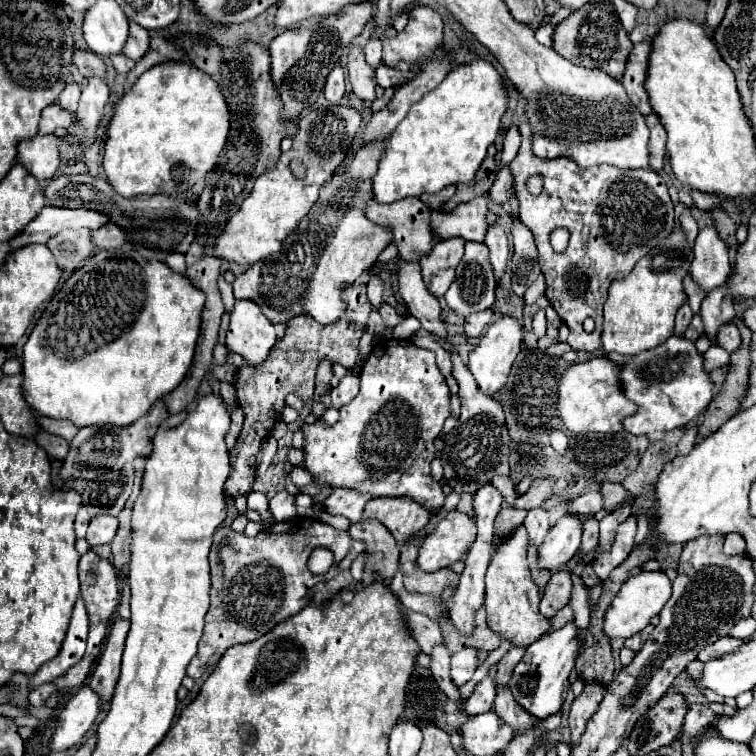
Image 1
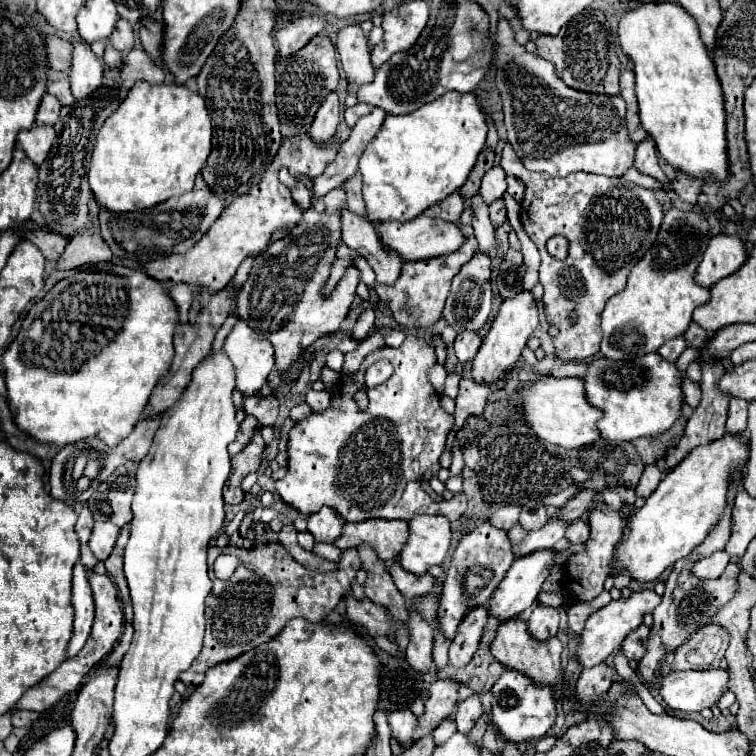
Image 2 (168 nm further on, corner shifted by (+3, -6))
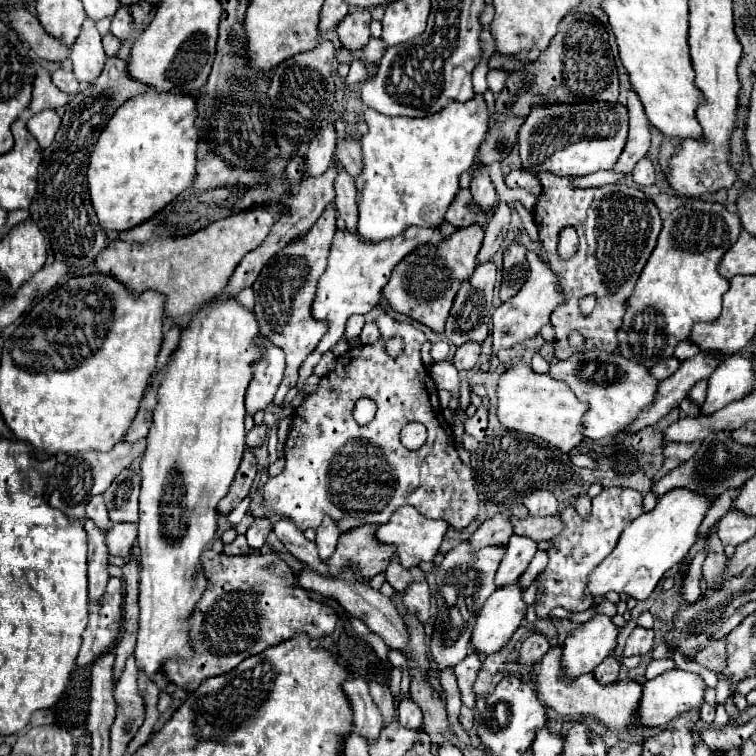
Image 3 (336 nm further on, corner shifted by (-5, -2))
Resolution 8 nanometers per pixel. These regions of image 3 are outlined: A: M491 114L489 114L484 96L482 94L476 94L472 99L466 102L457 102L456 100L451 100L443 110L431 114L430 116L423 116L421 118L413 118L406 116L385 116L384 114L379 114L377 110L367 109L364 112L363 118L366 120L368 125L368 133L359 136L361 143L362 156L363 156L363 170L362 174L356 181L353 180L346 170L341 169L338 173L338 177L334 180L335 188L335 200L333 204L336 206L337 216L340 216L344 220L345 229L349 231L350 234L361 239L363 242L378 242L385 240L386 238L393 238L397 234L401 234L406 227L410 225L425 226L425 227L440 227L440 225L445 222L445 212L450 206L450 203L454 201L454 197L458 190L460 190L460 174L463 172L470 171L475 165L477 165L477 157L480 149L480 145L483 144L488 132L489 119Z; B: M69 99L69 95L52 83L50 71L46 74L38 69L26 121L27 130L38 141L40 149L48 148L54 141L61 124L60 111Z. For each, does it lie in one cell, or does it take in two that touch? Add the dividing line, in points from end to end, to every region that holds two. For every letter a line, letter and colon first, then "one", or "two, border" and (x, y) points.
A: two, border (355, 181), (354, 185), (358, 194), (358, 219), (356, 227), (360, 238)
B: two, border (59, 112), (56, 109), (47, 108), (38, 113), (28, 115)

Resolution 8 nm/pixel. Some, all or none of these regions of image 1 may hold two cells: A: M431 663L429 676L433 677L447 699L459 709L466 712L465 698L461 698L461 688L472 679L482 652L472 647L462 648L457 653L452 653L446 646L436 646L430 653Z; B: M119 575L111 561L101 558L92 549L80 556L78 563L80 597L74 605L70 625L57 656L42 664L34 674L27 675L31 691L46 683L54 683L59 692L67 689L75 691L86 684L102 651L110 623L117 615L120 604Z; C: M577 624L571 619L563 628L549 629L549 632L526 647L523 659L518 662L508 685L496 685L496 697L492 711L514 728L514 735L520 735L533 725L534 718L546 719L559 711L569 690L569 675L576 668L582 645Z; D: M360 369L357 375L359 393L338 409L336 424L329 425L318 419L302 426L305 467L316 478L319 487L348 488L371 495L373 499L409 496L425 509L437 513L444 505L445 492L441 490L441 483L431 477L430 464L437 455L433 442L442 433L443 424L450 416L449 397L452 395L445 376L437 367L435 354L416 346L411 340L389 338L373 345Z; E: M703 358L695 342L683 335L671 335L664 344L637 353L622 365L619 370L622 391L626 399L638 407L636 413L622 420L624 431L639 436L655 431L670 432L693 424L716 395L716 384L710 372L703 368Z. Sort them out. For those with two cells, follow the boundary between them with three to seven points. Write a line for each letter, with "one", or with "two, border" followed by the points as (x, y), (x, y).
A: two, border (452, 653), (449, 660), (449, 675), (459, 686)
B: two, border (79, 597), (82, 599), (87, 617), (85, 651), (80, 660), (61, 674), (54, 682)
C: two, border (508, 684), (513, 698), (534, 717)
D: one
E: one

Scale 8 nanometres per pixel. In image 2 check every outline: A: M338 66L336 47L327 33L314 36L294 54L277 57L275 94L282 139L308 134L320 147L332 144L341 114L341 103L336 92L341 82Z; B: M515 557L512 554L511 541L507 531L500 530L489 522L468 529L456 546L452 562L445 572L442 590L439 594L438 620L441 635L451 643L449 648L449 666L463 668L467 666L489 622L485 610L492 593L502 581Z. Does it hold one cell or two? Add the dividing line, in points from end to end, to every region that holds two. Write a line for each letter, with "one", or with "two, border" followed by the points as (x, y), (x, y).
A: two, border (335, 91), (332, 90), (318, 107), (307, 133)
B: two, border (483, 606), (473, 607), (461, 619), (450, 641)

